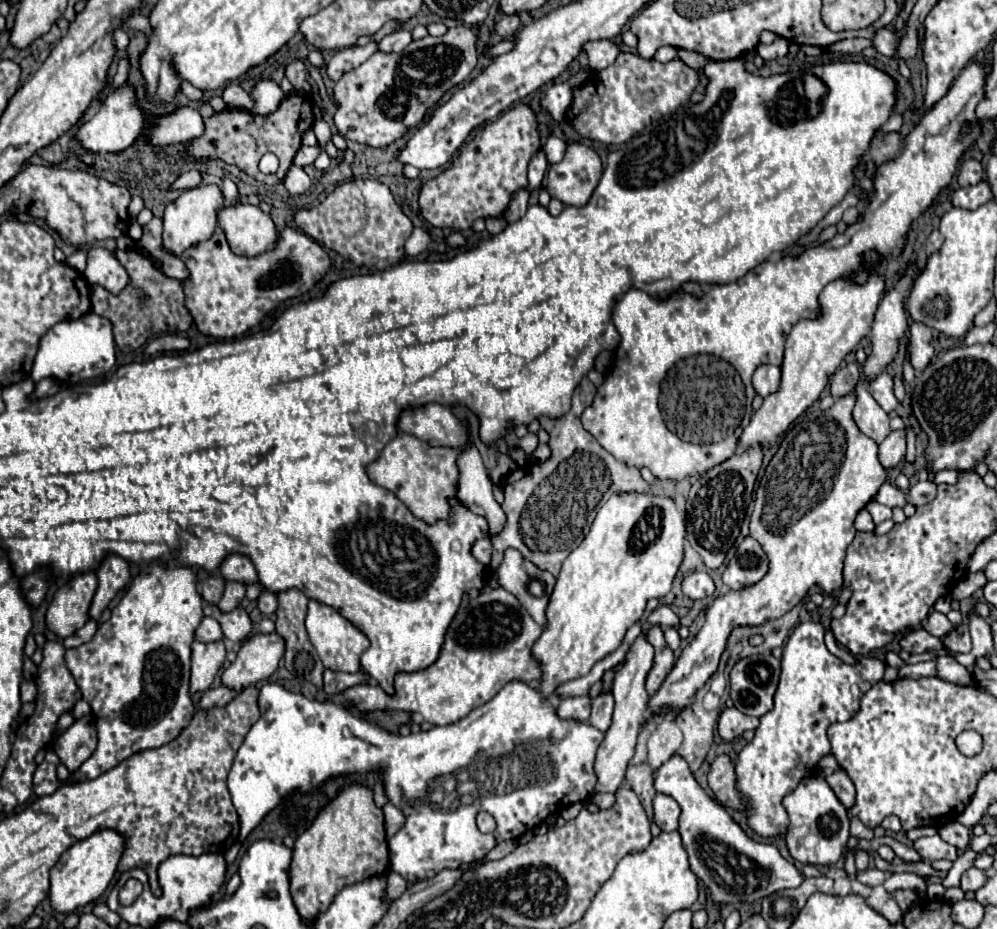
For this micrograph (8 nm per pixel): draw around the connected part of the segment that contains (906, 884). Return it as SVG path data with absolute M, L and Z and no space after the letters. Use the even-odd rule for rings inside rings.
M902 872L902 874L892 874L886 882L884 882L884 888L890 892L890 894L894 894L896 890L912 890L912 888L918 888L920 890L920 894L924 896L924 892L926 892L926 882L924 882L924 878L920 878L918 874L906 874L906 872Z

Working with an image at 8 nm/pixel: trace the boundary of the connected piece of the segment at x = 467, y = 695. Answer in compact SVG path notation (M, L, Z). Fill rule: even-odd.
M504 588L484 590L460 610L440 652L440 658L426 670L396 674L396 694L388 696L380 686L352 686L336 696L340 704L354 702L360 712L370 710L410 710L412 724L430 722L434 726L452 724L464 718L472 708L486 704L500 688L512 680L536 682L542 678L540 662L532 658L532 644L544 628L524 612L516 596Z

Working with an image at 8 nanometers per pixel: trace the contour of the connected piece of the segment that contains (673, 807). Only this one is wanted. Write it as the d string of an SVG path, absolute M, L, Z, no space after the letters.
M656 794L654 798L654 822L664 832L674 832L678 828L678 816L680 808L678 804L664 794Z

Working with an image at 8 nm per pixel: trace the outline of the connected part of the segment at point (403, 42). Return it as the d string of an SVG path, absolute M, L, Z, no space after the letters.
M398 30L398 32L392 32L392 34L384 36L378 42L378 50L380 52L402 52L410 42L412 42L410 32L408 30Z

